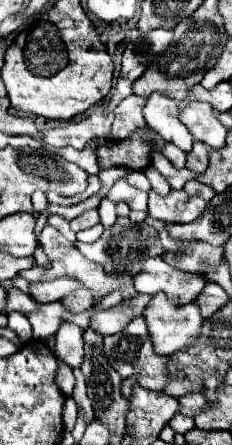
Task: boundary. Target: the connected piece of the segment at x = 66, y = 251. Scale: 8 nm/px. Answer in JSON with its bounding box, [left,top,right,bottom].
[18,225,136,301]

